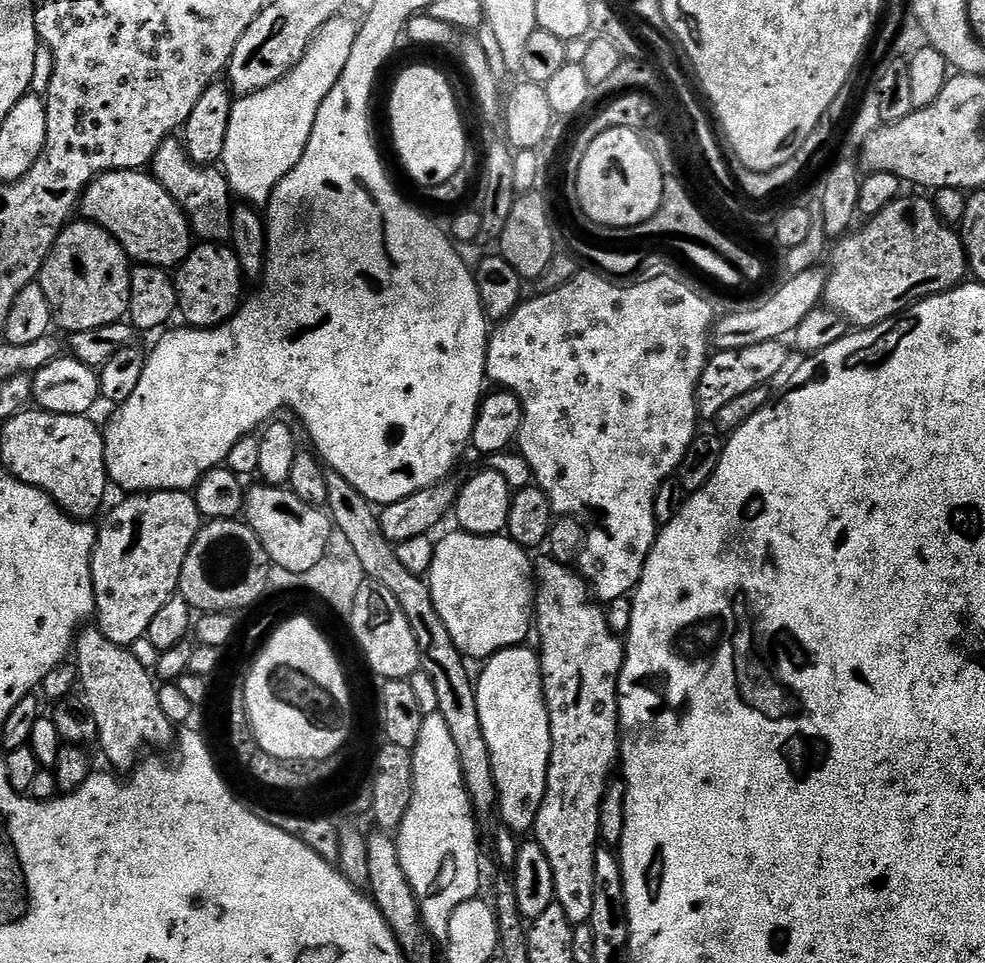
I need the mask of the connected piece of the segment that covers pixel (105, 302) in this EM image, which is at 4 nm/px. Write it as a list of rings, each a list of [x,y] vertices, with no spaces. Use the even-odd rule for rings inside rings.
[[[87,222],[76,223],[69,223],[57,236],[38,277],[38,283],[46,294],[46,302],[50,302],[55,327],[65,328],[65,333],[68,334],[121,323],[128,315],[130,278],[133,270],[122,245],[105,228]]]

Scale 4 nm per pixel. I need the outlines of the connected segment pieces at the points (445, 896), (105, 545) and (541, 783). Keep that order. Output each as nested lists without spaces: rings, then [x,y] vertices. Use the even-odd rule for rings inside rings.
[[[438,714],[425,715],[422,734],[418,734],[418,742],[412,749],[412,761],[414,790],[410,798],[410,810],[406,810],[398,829],[396,845],[402,858],[402,870],[406,870],[406,878],[420,902],[420,916],[424,925],[433,934],[444,934],[450,926],[453,910],[464,900],[473,899],[480,888],[480,840],[476,837],[478,820],[464,788],[458,750],[454,747],[454,738],[450,738],[450,726],[446,726],[446,718]]]
[[[189,491],[142,492],[123,498],[99,525],[92,581],[96,627],[110,642],[130,648],[147,635],[151,619],[177,593],[182,565],[204,518]]]
[[[528,646],[518,648],[507,648],[501,652],[496,652],[488,657],[484,668],[478,672],[478,679],[475,681],[476,701],[478,702],[478,718],[482,722],[482,734],[486,734],[486,746],[490,746],[490,762],[494,770],[494,782],[496,783],[496,795],[498,797],[498,816],[501,816],[503,827],[512,831],[513,834],[520,832],[531,833],[536,827],[538,810],[542,806],[542,798],[546,794],[546,782],[548,781],[548,763],[552,753],[552,731],[550,730],[550,718],[548,717],[548,704],[544,700],[544,680],[540,676],[540,657],[535,651],[532,652]]]

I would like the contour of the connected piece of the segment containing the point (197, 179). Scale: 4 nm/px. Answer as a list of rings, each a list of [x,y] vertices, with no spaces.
[[[169,138],[164,140],[156,151],[150,172],[156,177],[156,181],[179,202],[188,216],[193,233],[201,241],[219,245],[230,241],[230,218],[234,204],[230,199],[228,179],[224,177],[219,167],[200,167],[189,158],[179,139]]]

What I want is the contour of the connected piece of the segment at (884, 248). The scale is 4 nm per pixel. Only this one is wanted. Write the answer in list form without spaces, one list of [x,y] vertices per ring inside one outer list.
[[[901,196],[871,217],[860,230],[855,229],[841,237],[833,250],[831,247],[823,301],[857,329],[872,328],[928,296],[940,295],[957,287],[967,277],[968,256],[959,233],[951,225],[945,224],[929,197],[907,196]]]

